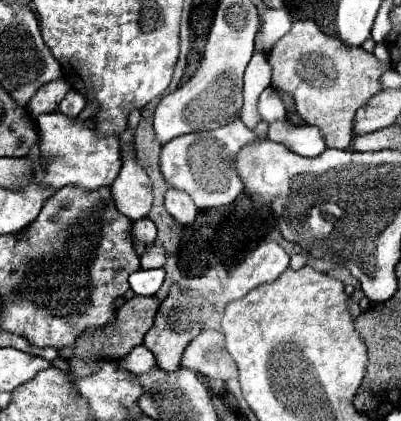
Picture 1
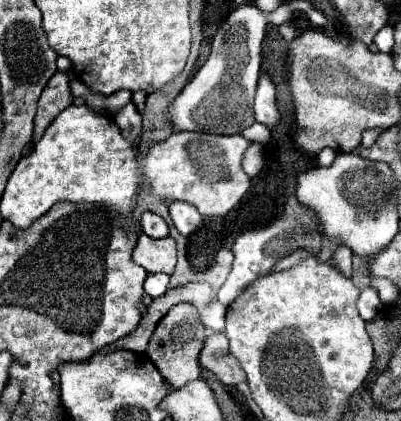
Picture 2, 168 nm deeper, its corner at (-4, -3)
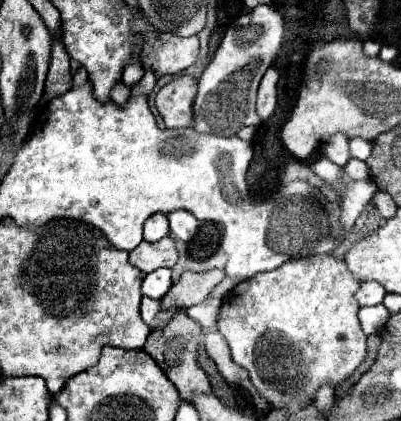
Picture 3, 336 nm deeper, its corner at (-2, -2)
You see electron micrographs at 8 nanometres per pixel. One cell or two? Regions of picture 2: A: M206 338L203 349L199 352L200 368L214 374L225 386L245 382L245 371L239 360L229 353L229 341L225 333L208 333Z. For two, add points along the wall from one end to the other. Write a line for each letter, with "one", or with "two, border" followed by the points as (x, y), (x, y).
A: one

